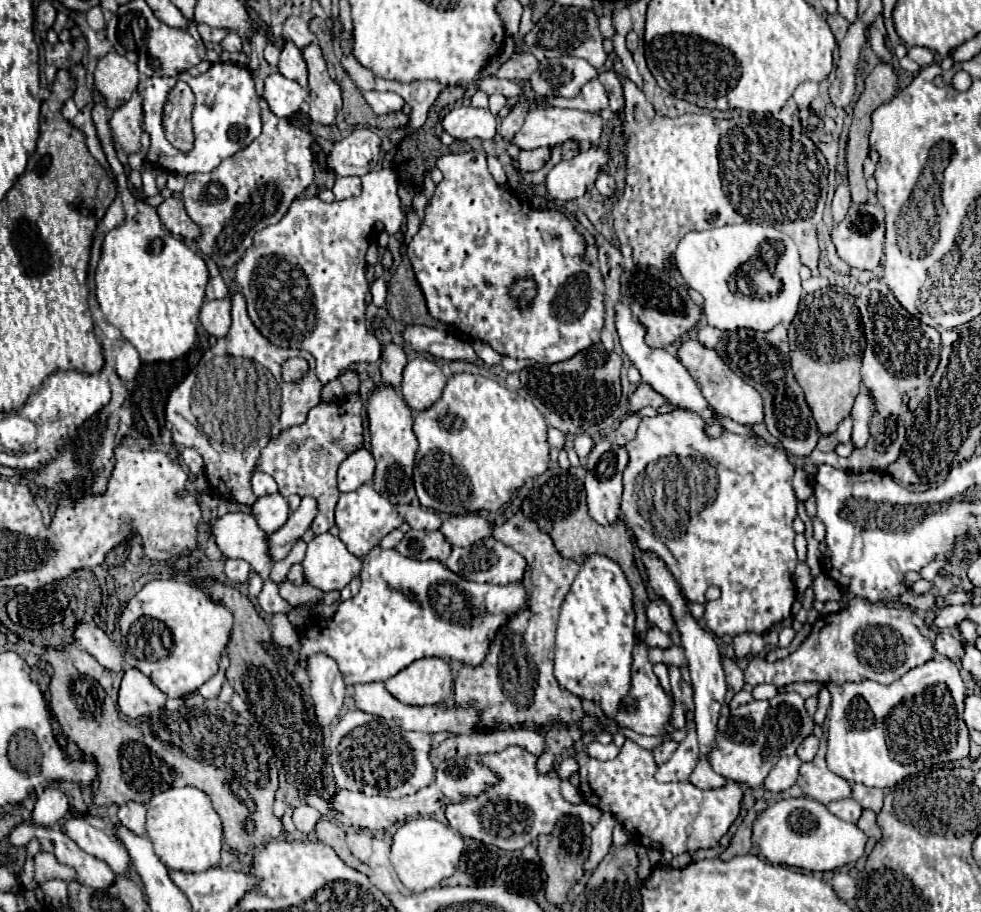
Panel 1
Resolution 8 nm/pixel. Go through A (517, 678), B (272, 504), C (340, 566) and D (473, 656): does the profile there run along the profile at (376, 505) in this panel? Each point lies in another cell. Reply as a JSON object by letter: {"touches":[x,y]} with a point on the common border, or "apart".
{"A":"apart","B":"apart","C":{"touches":[346,548]},"D":{"touches":[369,549]}}

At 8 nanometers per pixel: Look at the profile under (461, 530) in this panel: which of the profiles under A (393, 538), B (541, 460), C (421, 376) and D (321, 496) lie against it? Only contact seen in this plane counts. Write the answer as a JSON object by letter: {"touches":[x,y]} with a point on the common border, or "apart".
{"A":"apart","B":{"touches":[460,514]},"C":"apart","D":"apart"}

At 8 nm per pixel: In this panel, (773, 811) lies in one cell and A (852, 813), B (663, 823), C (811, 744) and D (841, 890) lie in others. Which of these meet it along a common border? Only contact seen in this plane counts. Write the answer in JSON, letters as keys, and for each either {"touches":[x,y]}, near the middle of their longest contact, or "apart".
{"A":{"touches":[838,816]},"B":"apart","C":"apart","D":{"touches":[837,868]}}

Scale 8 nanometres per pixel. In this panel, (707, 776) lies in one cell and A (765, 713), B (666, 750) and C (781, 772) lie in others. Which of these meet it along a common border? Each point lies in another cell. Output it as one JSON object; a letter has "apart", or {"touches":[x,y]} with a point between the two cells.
{"A":{"touches":[714,770]},"B":"apart","C":"apart"}

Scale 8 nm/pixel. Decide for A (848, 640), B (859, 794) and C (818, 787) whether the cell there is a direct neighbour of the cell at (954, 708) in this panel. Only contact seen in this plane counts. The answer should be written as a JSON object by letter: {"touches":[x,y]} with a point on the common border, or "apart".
{"A":{"touches":[878,681]},"B":{"touches":[868,786]},"C":{"touches":[828,767]}}

